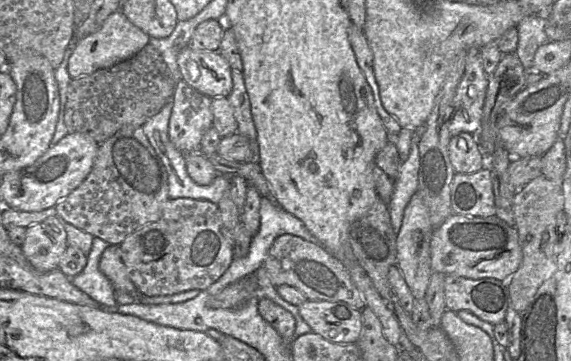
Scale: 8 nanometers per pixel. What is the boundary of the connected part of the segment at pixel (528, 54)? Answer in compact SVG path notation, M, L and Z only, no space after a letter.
M528 16L516 26L518 31L518 43L515 55L526 71L534 70L532 69L532 65L537 49L551 42L551 39L545 32L546 24L546 18Z

